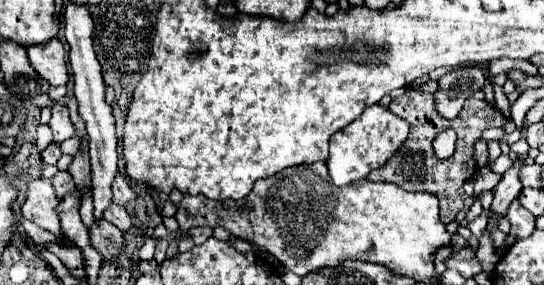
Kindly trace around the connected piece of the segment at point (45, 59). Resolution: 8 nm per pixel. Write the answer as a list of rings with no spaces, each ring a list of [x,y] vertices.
[[[53,38],[53,42],[45,42],[45,46],[29,46],[27,48],[31,66],[51,84],[67,84],[69,82],[69,70],[65,62],[65,46],[59,38]]]

